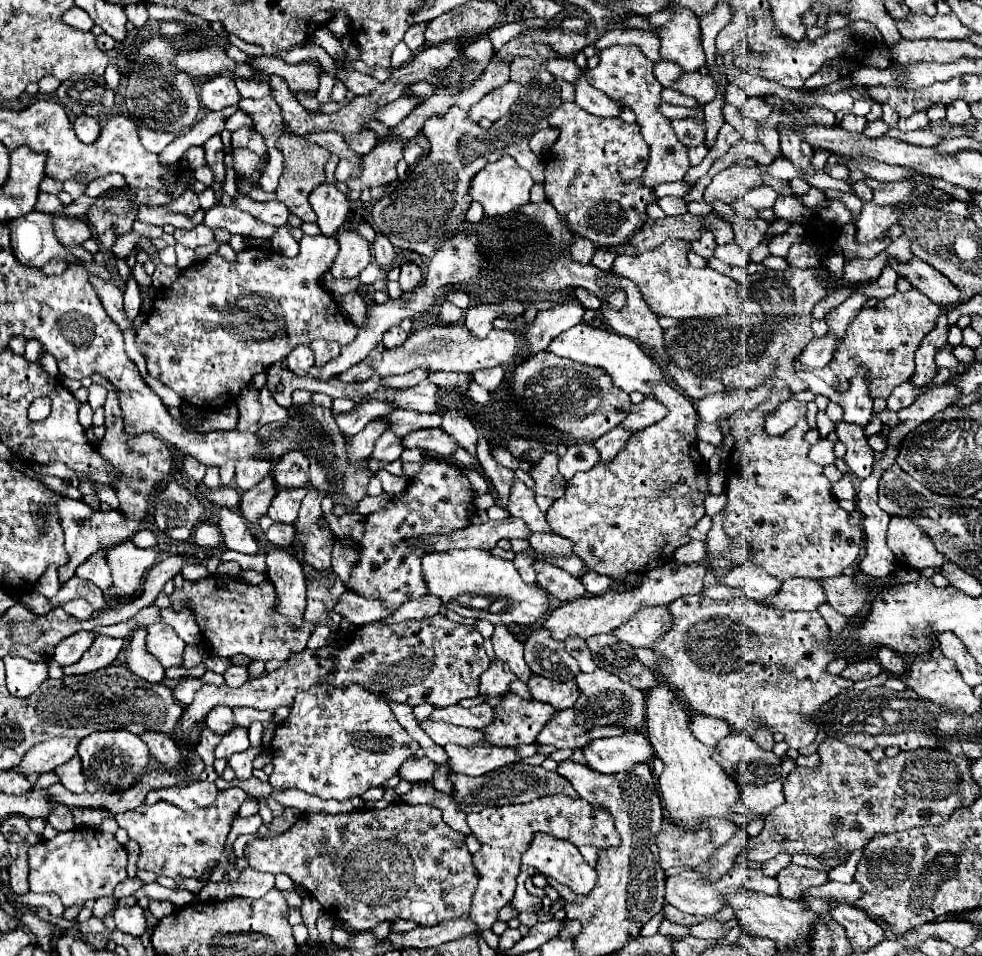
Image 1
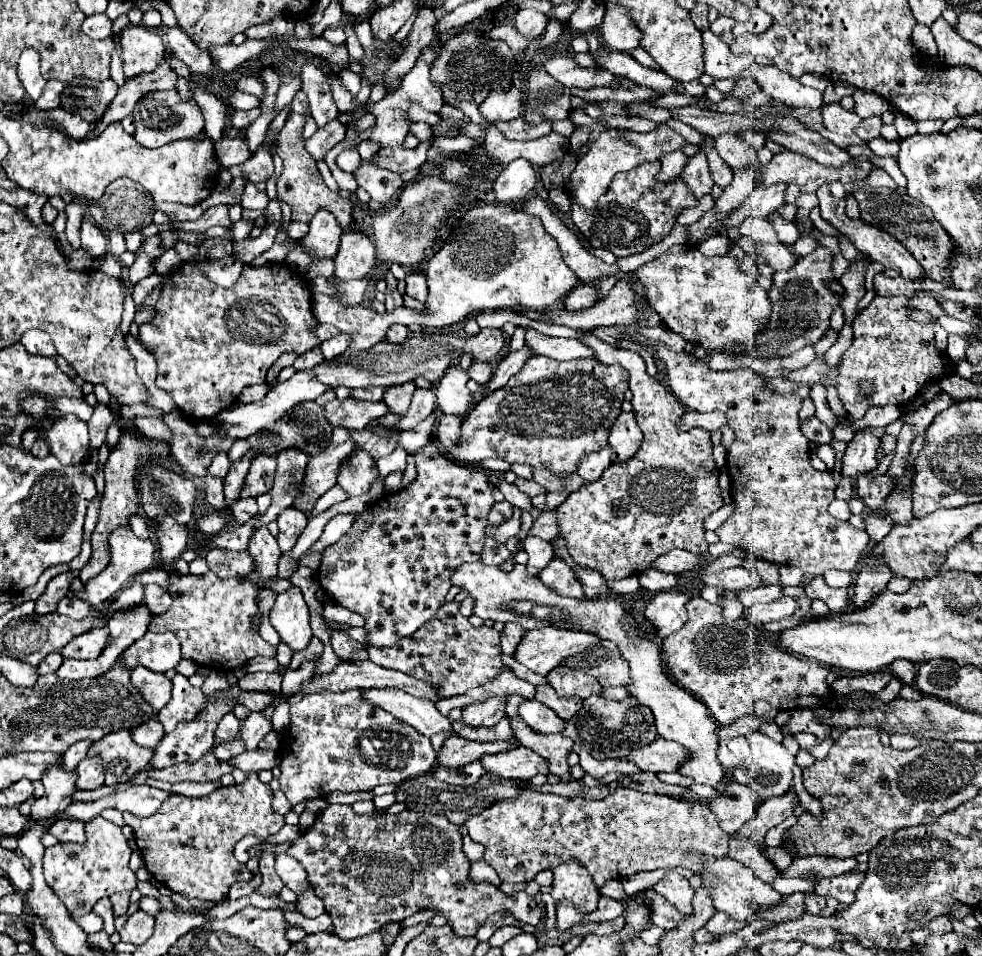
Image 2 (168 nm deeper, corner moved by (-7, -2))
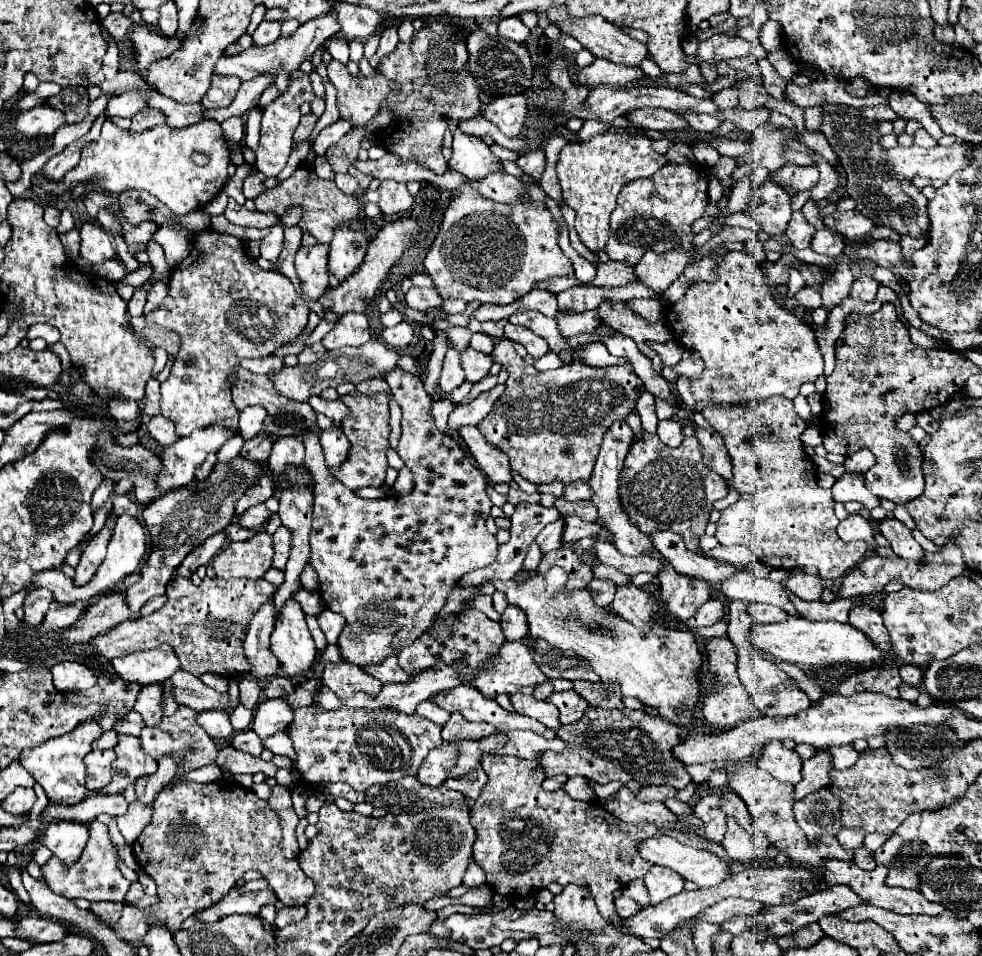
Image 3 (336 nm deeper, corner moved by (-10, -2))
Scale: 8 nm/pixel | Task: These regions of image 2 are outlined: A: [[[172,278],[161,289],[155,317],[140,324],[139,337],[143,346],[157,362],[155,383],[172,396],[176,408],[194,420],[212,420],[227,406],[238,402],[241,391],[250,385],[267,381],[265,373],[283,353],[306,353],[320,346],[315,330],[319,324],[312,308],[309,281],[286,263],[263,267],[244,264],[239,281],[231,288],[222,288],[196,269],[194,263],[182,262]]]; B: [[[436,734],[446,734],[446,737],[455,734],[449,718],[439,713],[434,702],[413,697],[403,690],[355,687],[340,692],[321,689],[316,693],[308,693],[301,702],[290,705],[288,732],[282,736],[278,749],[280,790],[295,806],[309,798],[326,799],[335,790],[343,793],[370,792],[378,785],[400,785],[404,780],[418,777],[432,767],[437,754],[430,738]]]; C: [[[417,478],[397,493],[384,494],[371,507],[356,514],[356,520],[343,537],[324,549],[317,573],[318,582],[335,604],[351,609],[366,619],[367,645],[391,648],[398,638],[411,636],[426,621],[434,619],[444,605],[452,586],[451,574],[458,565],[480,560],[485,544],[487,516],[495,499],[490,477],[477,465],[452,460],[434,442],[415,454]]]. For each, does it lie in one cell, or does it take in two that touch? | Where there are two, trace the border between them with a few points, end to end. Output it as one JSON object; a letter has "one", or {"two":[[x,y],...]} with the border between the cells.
{"A":"one","B":{"two":[[362,688],[362,696],[366,700],[384,708],[429,738]]},"C":"one"}

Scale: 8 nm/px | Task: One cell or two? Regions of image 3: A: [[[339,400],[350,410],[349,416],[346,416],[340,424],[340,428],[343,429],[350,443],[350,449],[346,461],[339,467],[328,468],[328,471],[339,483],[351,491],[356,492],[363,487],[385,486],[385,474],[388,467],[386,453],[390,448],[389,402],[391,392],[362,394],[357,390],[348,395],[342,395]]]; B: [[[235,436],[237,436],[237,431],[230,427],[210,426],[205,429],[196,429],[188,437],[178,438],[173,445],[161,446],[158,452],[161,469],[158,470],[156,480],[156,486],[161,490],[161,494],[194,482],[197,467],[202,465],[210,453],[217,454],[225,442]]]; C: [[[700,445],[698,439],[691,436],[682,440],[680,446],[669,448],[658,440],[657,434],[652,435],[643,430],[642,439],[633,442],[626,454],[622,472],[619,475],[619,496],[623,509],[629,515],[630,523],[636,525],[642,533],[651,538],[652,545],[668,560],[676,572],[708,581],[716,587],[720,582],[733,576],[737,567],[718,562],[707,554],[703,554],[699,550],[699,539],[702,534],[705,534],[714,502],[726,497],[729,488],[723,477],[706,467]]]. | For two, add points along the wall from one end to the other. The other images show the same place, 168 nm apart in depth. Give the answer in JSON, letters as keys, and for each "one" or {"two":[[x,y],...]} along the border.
{"A":"one","B":"one","C":{"two":[[649,536],[653,531],[660,529],[669,530],[679,535],[688,548],[699,551]]}}

